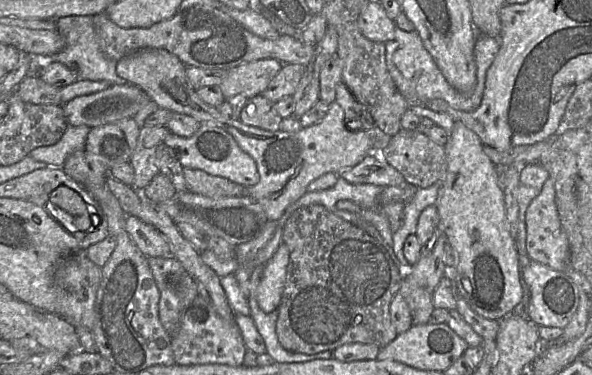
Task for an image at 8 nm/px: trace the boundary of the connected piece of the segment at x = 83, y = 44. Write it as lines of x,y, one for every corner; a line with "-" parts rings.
67,16
54,20
59,33
65,39
66,45
61,51
50,56
48,60
63,63
80,79
60,88
63,104
75,97
102,91
111,84
127,83
116,72
118,62
108,58
102,51
99,37
93,27
93,16

